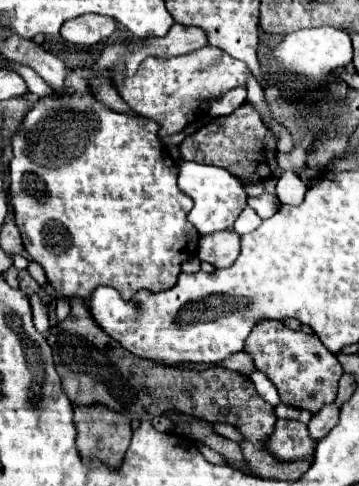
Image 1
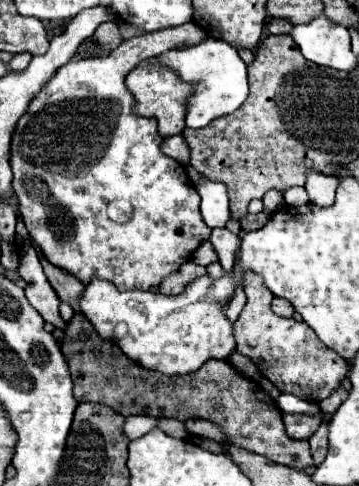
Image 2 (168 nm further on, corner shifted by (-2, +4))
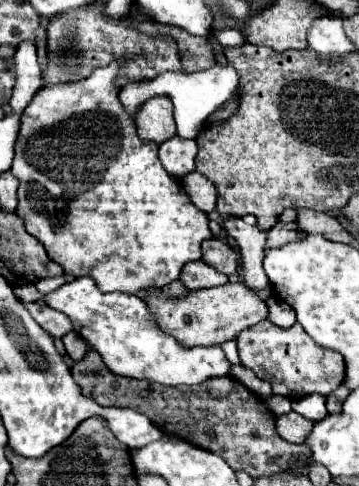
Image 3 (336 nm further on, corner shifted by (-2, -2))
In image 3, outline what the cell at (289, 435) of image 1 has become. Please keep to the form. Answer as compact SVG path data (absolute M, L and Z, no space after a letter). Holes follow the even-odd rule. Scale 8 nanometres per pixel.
M290 412L290 414L278 416L276 426L278 426L278 434L282 434L284 440L292 444L302 444L314 426L314 420L308 420L296 412Z

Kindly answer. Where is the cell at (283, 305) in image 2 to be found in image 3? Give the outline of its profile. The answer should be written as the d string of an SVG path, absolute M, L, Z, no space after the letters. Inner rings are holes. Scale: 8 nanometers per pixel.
M242 282L196 290L184 298L168 298L160 290L150 290L146 294L146 304L162 324L162 330L174 336L182 346L222 344L224 340L234 340L244 328L268 318L268 306Z

